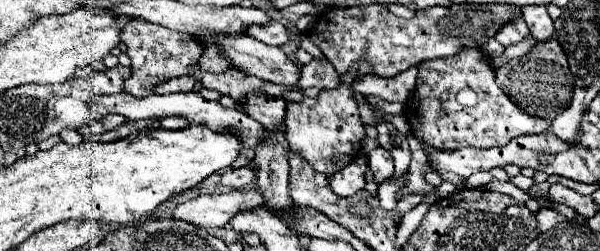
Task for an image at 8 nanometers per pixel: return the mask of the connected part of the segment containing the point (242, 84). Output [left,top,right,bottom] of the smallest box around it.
[191,66,263,100]

